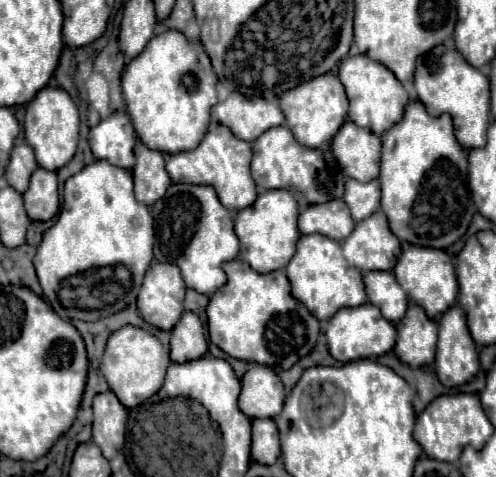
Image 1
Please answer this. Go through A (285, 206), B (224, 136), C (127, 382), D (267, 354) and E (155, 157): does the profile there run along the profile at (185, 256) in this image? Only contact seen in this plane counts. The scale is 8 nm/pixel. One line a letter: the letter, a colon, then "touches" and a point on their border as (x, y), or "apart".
A: touches (236, 235)
B: touches (213, 188)
C: apart
D: touches (225, 274)
E: touches (162, 196)

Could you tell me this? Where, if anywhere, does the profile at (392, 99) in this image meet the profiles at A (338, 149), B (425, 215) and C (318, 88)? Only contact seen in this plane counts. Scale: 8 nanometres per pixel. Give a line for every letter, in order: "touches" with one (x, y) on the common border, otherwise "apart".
A: touches (363, 128)
B: touches (398, 121)
C: touches (345, 93)

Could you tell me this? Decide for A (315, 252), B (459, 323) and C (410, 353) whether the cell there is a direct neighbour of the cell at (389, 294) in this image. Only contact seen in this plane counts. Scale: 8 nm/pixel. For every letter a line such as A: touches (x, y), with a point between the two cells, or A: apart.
A: touches (364, 287)
B: apart
C: touches (404, 314)

